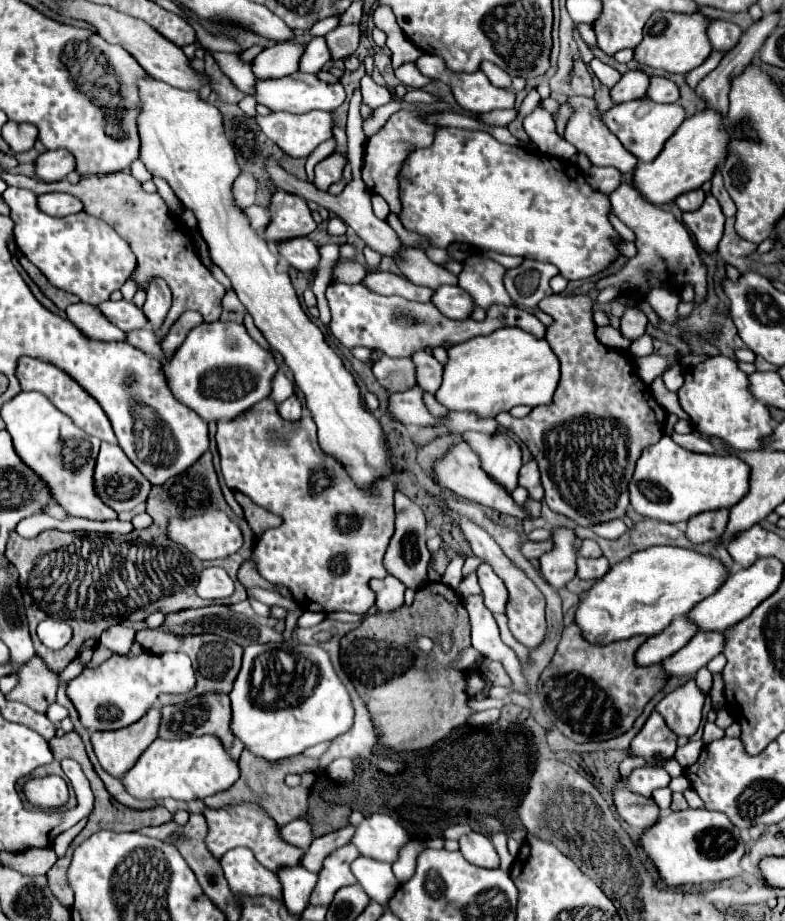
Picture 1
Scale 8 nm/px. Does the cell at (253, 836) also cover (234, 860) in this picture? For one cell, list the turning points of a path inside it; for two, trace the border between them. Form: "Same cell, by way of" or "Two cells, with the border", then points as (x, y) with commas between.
Two cells, with the border (219, 860), (230, 850), (235, 850), (237, 847), (248, 847), (251, 851), (254, 851), (257, 861), (261, 865), (277, 873)

